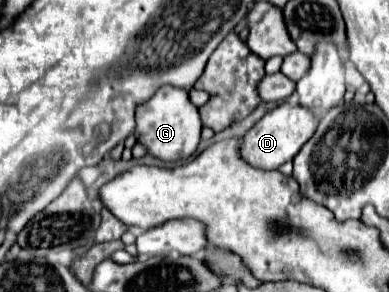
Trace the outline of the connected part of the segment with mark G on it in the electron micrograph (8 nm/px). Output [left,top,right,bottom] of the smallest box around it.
[137,86,201,162]

